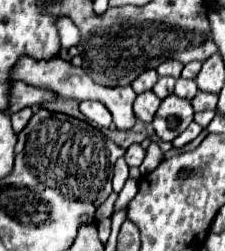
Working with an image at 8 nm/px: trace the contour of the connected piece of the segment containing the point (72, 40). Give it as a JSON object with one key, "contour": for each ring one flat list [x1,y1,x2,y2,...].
{"contour":[[57,18,57,30,59,30,59,38,61,38,63,48,71,48,79,42,79,28,73,24,73,20]]}

